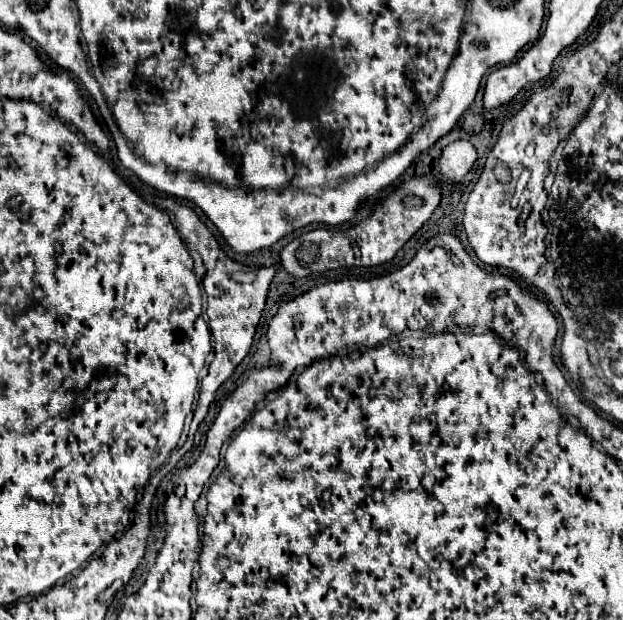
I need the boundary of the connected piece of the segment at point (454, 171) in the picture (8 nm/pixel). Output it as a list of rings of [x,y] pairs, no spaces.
[[[457,140],[443,150],[439,158],[439,172],[445,180],[459,182],[469,172],[475,160],[477,160],[475,146],[469,140]]]

